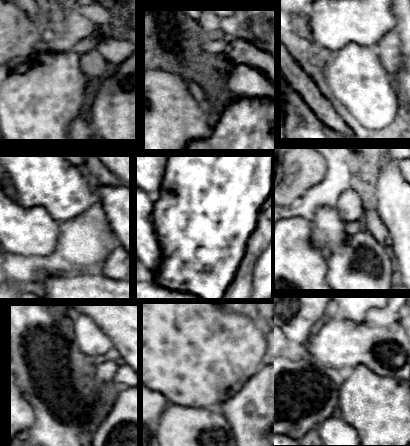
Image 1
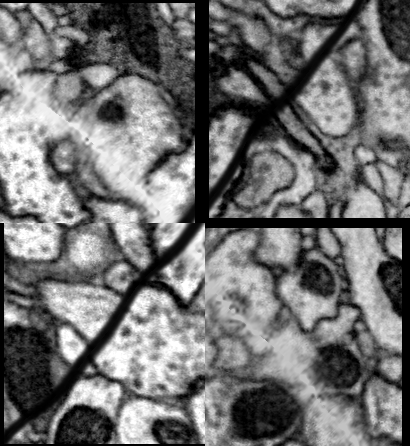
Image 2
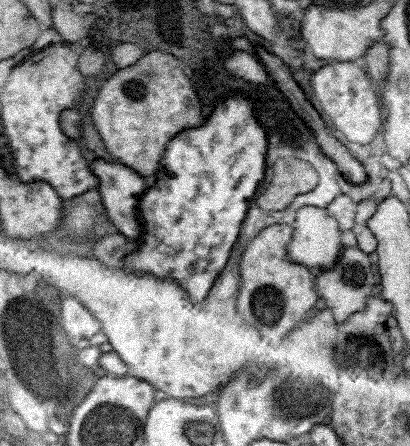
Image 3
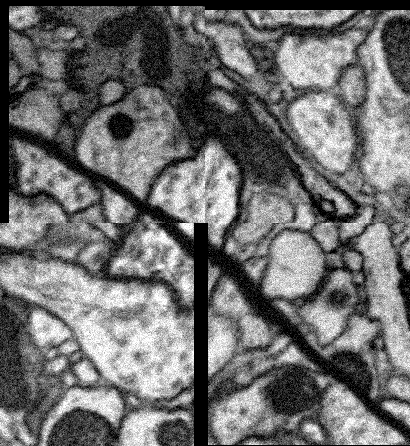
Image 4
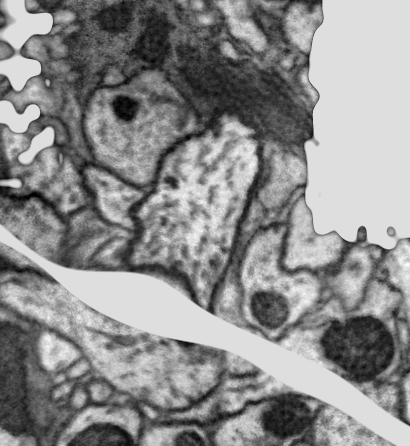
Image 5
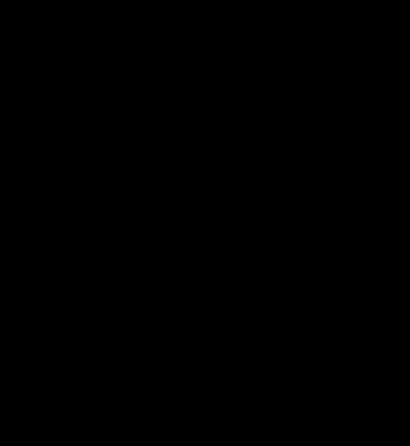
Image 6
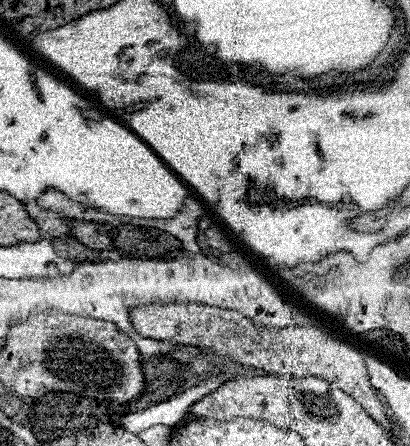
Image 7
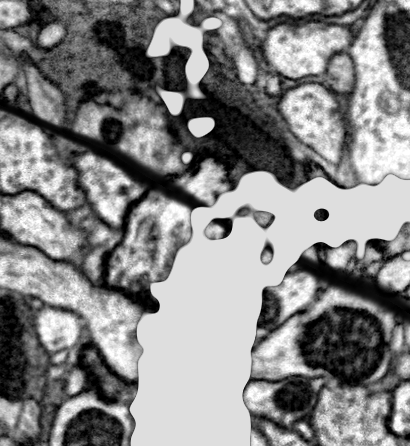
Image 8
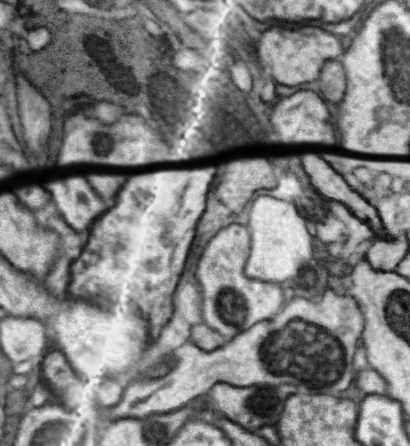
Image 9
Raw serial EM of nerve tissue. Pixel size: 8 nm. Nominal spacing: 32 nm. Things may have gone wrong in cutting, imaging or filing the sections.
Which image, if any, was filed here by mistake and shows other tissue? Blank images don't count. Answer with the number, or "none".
7

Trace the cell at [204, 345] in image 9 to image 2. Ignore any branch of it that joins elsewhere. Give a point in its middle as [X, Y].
[232, 357]

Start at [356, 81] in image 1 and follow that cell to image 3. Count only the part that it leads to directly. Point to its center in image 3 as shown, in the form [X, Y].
[348, 97]

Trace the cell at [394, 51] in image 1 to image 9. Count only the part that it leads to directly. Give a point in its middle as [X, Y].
[333, 84]

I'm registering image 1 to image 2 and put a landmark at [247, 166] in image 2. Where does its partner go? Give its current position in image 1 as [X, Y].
[279, 162]

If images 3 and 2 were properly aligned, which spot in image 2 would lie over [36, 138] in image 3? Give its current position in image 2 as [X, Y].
[23, 171]

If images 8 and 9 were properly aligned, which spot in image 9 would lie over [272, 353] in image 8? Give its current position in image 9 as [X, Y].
[240, 357]

